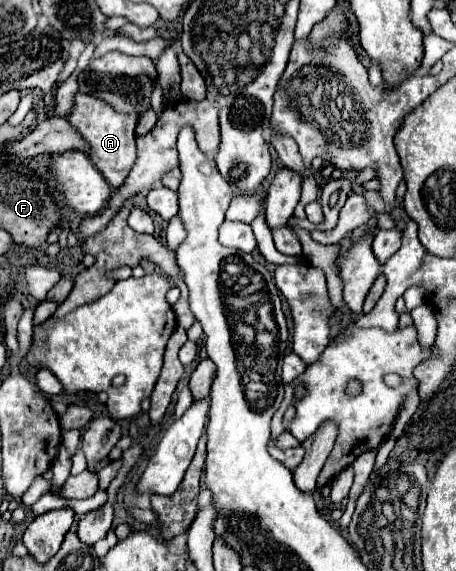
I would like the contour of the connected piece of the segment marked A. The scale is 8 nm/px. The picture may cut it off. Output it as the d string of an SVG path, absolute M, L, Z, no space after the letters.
M76 92L72 112L66 116L66 120L82 134L82 138L90 146L90 158L94 166L104 174L104 178L114 186L122 186L128 170L132 168L132 162L136 160L136 142L134 142L134 128L138 122L136 114L120 114L112 110L108 102L102 98L90 98L90 94Z

